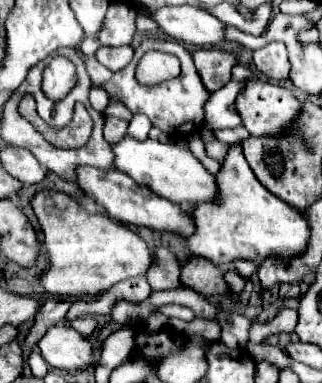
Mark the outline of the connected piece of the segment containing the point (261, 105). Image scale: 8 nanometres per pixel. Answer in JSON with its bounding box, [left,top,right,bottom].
[235,78,303,138]

